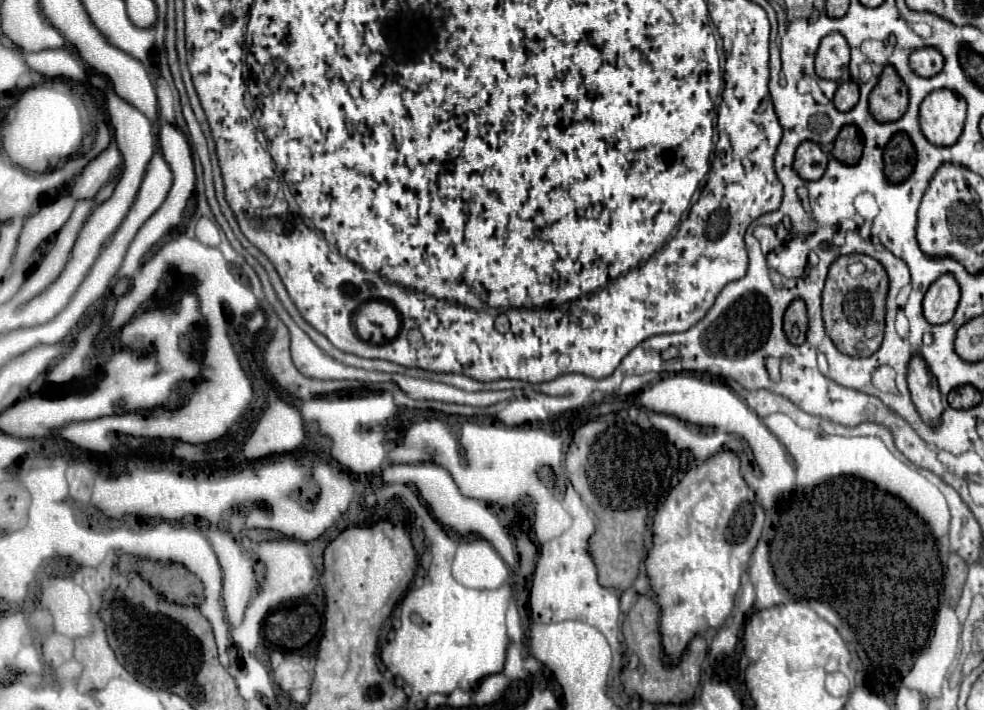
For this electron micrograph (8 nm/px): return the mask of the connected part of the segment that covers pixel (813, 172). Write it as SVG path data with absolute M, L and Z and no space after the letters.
M805 141L797 147L795 153L795 163L793 169L797 171L797 175L805 181L817 181L823 177L825 167L827 167L827 153L821 149L819 143L813 141Z

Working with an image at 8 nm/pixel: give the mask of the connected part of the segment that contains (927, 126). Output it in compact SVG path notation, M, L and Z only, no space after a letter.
M937 89L931 91L919 111L919 121L923 135L933 145L953 145L965 123L965 109L967 103L951 89Z

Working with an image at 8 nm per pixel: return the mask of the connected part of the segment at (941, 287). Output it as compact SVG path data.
M951 273L941 275L935 283L931 283L929 291L925 293L923 299L925 319L935 325L947 323L953 317L959 299L961 299L961 291L957 279Z

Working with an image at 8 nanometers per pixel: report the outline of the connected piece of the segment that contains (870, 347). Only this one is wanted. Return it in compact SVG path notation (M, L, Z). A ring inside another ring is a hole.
M851 253L851 255L841 255L833 261L823 289L823 323L827 335L837 345L839 351L851 357L869 357L881 347L883 329L885 329L887 289L889 289L887 271L877 259L861 253ZM851 261L865 263L865 273L859 277L851 277L847 273L847 265Z

